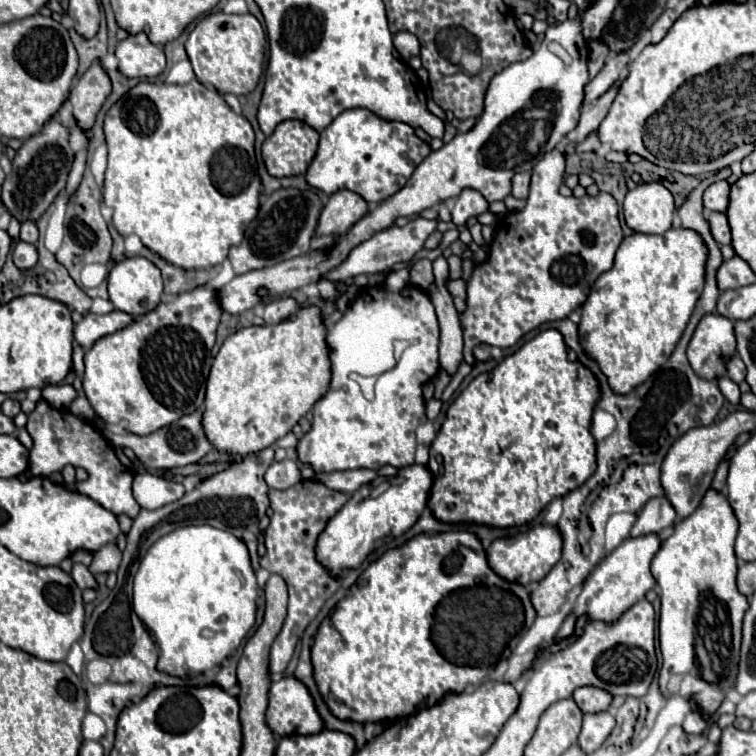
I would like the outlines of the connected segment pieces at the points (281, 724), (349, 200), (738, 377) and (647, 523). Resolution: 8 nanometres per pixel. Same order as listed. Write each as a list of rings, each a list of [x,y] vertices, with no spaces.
[[[283,676],[271,684],[267,724],[279,736],[317,734],[323,730],[313,696],[295,676]]]
[[[339,190],[331,194],[329,202],[323,206],[317,236],[343,236],[357,220],[361,220],[369,210],[369,204],[351,190]]]
[[[733,356],[729,362],[727,362],[727,372],[729,372],[729,378],[733,382],[743,382],[745,380],[745,374],[747,374],[747,368],[743,364],[743,360],[739,356]]]
[[[665,496],[651,498],[637,514],[637,522],[631,528],[631,536],[645,536],[645,534],[657,534],[659,530],[673,526],[677,514],[673,506],[669,506],[669,500]]]

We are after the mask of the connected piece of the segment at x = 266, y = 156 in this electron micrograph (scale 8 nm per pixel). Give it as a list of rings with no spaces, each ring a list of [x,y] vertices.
[[[283,120],[263,142],[263,160],[271,176],[305,174],[315,152],[319,132],[301,120]]]

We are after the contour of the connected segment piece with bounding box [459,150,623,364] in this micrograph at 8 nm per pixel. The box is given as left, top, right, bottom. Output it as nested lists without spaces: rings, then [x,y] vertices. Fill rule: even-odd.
[[[551,150],[549,154],[545,154],[531,170],[531,188],[529,188],[529,196],[527,196],[527,204],[523,210],[519,212],[509,212],[499,224],[497,224],[497,236],[491,244],[491,252],[489,252],[489,258],[475,266],[473,270],[473,276],[471,280],[467,282],[467,310],[459,316],[461,318],[461,326],[463,326],[463,338],[465,338],[465,356],[467,356],[467,362],[471,364],[471,350],[479,344],[489,344],[489,346],[499,346],[499,348],[509,348],[509,346],[515,346],[527,332],[531,332],[533,328],[541,326],[543,322],[553,322],[553,320],[561,320],[561,318],[567,318],[573,310],[577,310],[585,298],[587,298],[587,288],[599,278],[599,274],[607,272],[611,266],[613,266],[613,256],[615,256],[615,250],[617,246],[621,244],[623,240],[623,232],[621,232],[621,224],[619,224],[619,208],[617,208],[617,202],[611,194],[607,192],[599,192],[597,196],[583,196],[583,198],[565,198],[559,194],[559,158],[565,158],[559,150]]]

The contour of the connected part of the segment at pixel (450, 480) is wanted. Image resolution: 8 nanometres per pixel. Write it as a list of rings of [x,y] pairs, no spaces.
[[[549,328],[539,332],[537,336],[533,336],[531,340],[527,340],[517,352],[513,352],[511,356],[507,356],[505,360],[501,360],[493,372],[483,372],[477,378],[473,378],[473,382],[457,396],[457,400],[449,406],[445,422],[435,438],[435,442],[431,442],[429,448],[429,470],[433,472],[433,488],[431,488],[431,498],[429,498],[429,508],[433,510],[435,518],[441,522],[475,522],[475,524],[487,524],[487,526],[499,526],[499,528],[507,528],[507,526],[521,526],[531,522],[551,500],[565,496],[567,492],[579,488],[597,468],[595,462],[595,438],[591,434],[591,416],[595,410],[595,404],[599,402],[601,392],[599,392],[599,382],[595,378],[595,374],[585,368],[581,362],[571,362],[567,358],[567,346],[563,342],[563,336],[559,330]]]

